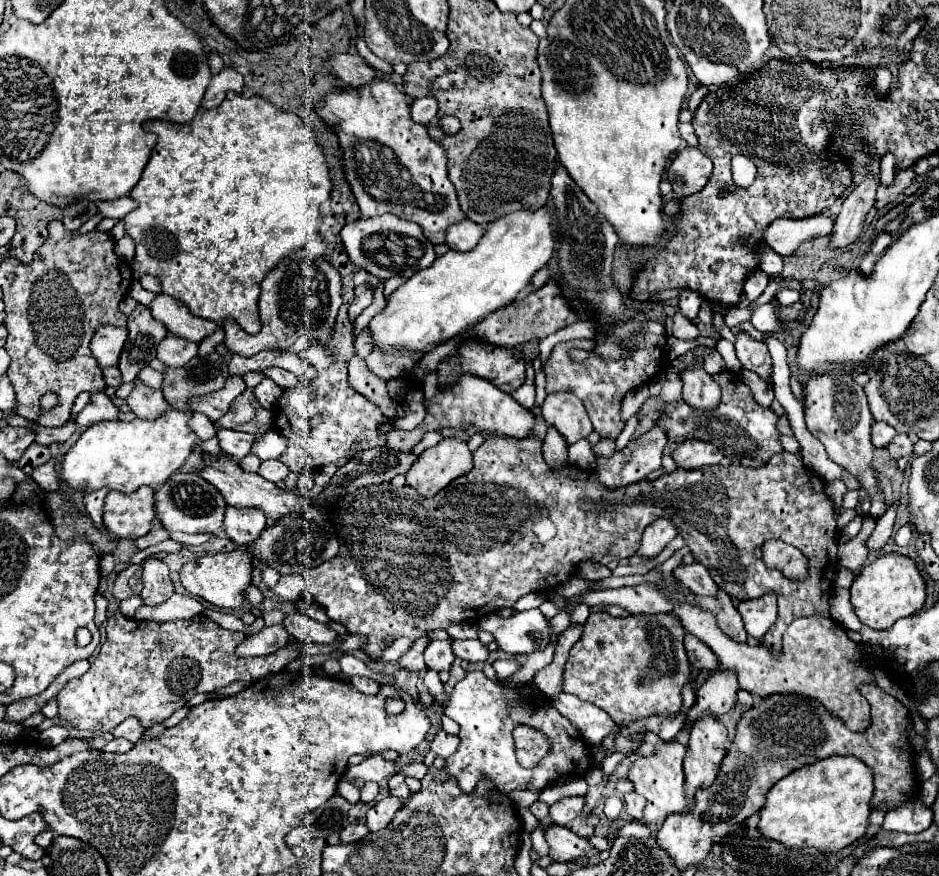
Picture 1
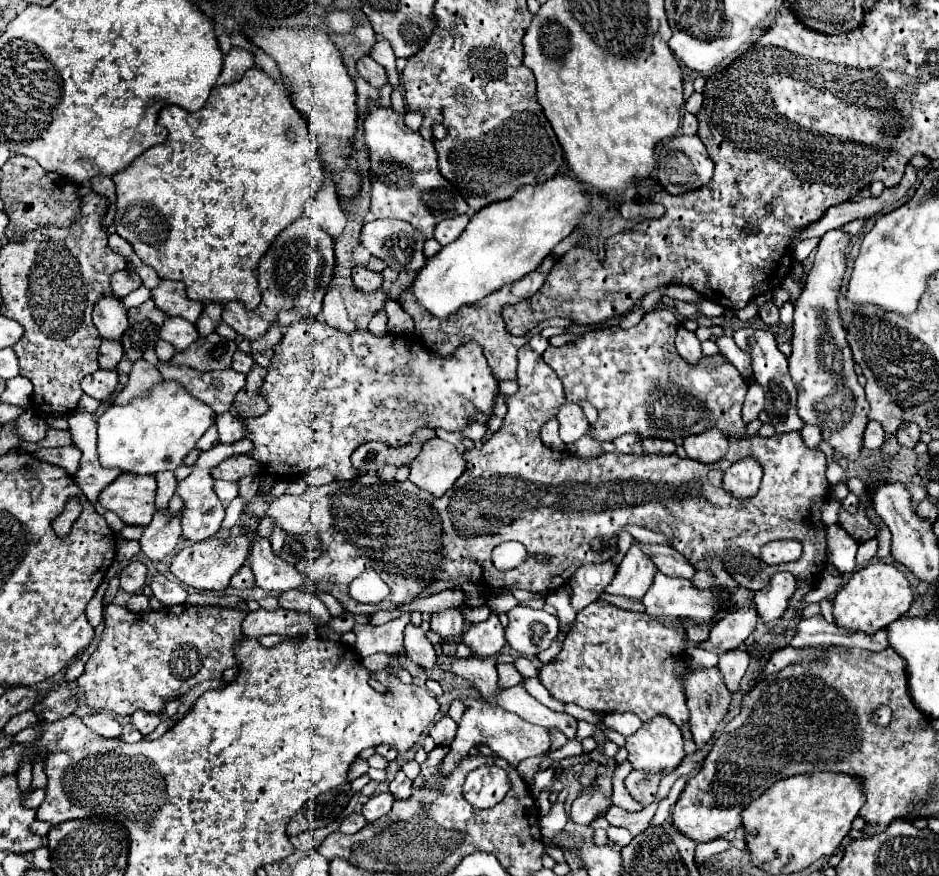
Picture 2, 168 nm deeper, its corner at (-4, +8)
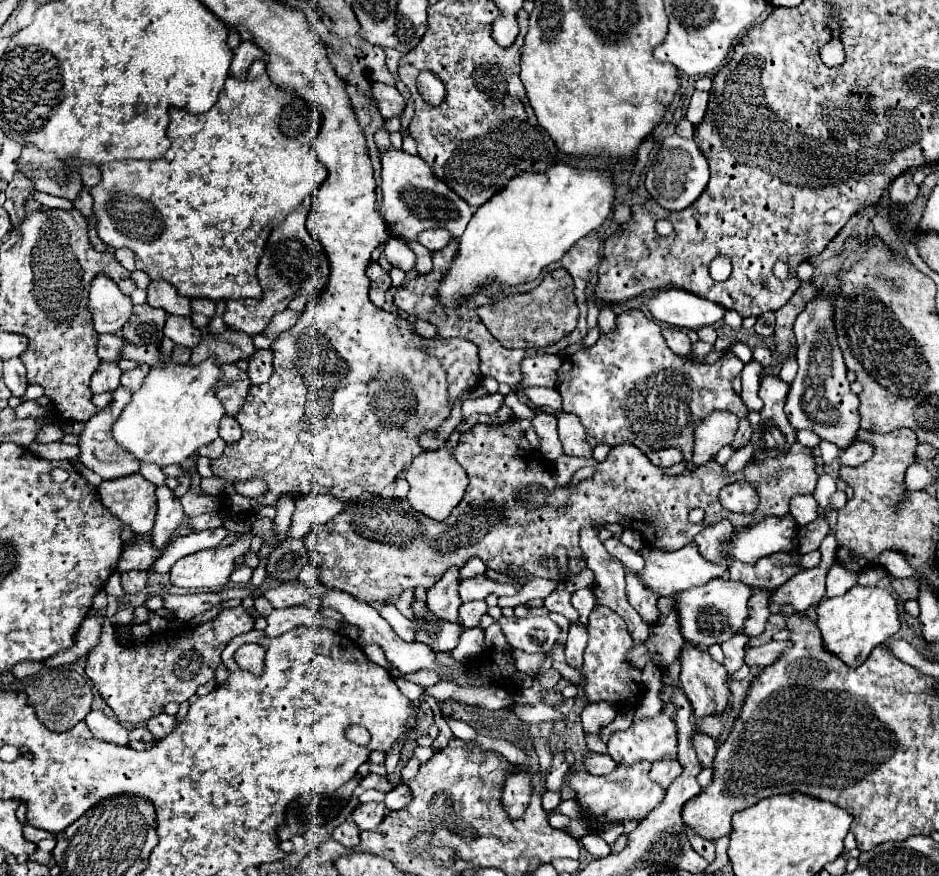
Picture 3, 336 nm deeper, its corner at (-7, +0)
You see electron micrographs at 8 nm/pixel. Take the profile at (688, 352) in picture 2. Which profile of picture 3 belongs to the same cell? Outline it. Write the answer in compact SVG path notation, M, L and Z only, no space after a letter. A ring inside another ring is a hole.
M665 326L665 328L663 328L663 338L665 338L667 346L669 346L675 354L687 356L687 358L693 356L693 352L691 352L691 342L689 342L689 338L687 338L687 334L685 334L683 330Z

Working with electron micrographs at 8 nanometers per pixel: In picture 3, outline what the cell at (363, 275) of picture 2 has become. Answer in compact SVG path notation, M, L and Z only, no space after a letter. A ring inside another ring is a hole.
M371 262L371 264L369 264L369 268L367 268L367 276L369 276L373 288L389 290L389 286L391 286L391 278L389 278L389 274L387 274L377 262Z

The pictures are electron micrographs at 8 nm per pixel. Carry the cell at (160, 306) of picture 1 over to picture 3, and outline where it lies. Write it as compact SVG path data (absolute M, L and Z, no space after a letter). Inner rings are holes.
M151 280L147 286L147 304L153 308L163 308L167 314L189 316L191 300L177 294L177 290L165 280Z

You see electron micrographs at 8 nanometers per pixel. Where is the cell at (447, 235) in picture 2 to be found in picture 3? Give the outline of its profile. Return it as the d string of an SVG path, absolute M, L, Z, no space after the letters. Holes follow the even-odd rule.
M429 228L429 230L423 230L417 234L417 242L421 246L425 246L429 252L443 248L449 240L451 240L451 234L447 234L447 230L439 230L439 228Z

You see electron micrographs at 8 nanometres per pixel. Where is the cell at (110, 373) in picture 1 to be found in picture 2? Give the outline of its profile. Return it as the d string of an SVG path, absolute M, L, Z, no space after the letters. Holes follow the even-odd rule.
M102 342L98 364L102 370L116 370L122 356L124 356L124 350L122 350L120 342Z

